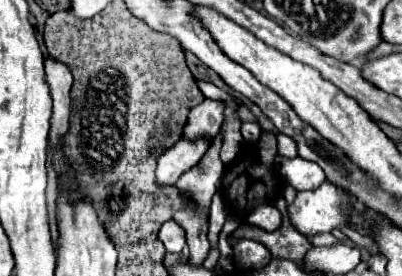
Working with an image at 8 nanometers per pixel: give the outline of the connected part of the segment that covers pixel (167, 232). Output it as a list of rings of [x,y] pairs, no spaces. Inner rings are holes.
[[[175,221],[163,223],[163,227],[159,231],[159,239],[163,241],[165,249],[171,253],[181,253],[185,247],[185,233]]]

